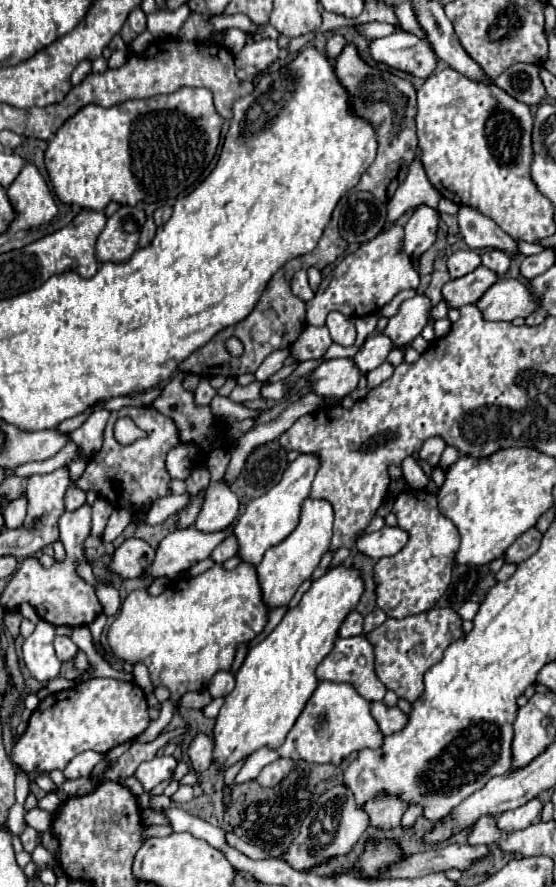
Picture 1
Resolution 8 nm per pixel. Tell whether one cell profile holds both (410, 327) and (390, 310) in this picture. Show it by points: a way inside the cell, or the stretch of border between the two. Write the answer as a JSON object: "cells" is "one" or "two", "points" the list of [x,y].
{"cells":"two","points":[[389,319],[395,316],[397,312],[399,312],[401,304],[405,300],[413,298],[413,296],[416,296],[417,292]]}

